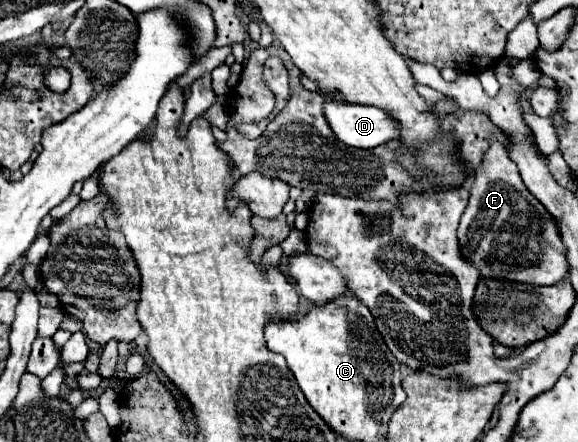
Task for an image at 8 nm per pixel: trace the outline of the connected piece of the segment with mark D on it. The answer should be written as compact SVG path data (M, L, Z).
M324 104L324 114L336 138L354 148L376 148L400 136L396 118L376 106L362 104Z

